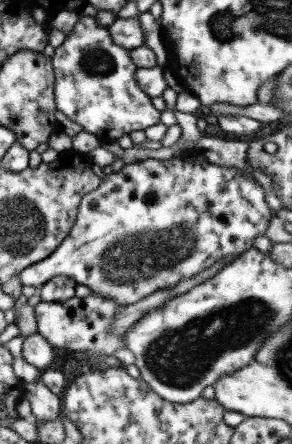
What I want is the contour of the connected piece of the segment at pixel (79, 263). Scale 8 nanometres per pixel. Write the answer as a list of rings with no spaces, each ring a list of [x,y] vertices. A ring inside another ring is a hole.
[[[196,146],[183,150],[178,158],[174,157],[163,160],[148,158],[141,159],[138,162],[126,163],[117,173],[107,175],[105,180],[99,184],[99,187],[96,187],[88,195],[82,197],[78,207],[76,222],[73,224],[69,236],[62,241],[50,257],[48,256],[43,261],[32,264],[18,274],[22,286],[39,287],[56,276],[66,276],[75,280],[78,285],[87,286],[91,292],[100,293],[103,299],[111,299],[113,303],[117,303],[121,308],[138,303],[141,299],[145,299],[147,295],[151,295],[157,291],[173,289],[179,283],[183,283],[185,279],[193,279],[201,271],[209,269],[215,263],[222,262],[225,258],[235,259],[235,257],[239,257],[245,251],[253,249],[255,237],[259,237],[259,235],[265,236],[265,231],[267,231],[267,227],[270,225],[269,220],[272,214],[272,209],[265,202],[263,187],[254,180],[251,173],[249,177],[245,177],[241,174],[241,171],[243,169],[239,169],[238,167],[221,167],[220,165],[211,163],[204,154],[204,151],[196,149]],[[133,283],[135,283],[135,287],[137,287],[137,283],[143,283],[143,285],[147,283],[150,287],[137,291],[137,289],[133,289]]]

